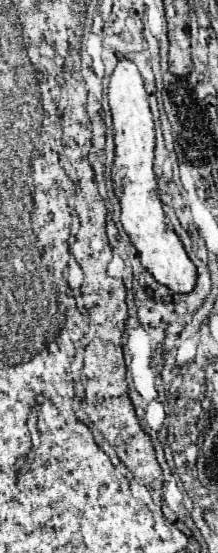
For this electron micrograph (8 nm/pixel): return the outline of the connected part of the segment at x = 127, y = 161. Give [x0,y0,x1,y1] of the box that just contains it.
[108,60,198,294]

